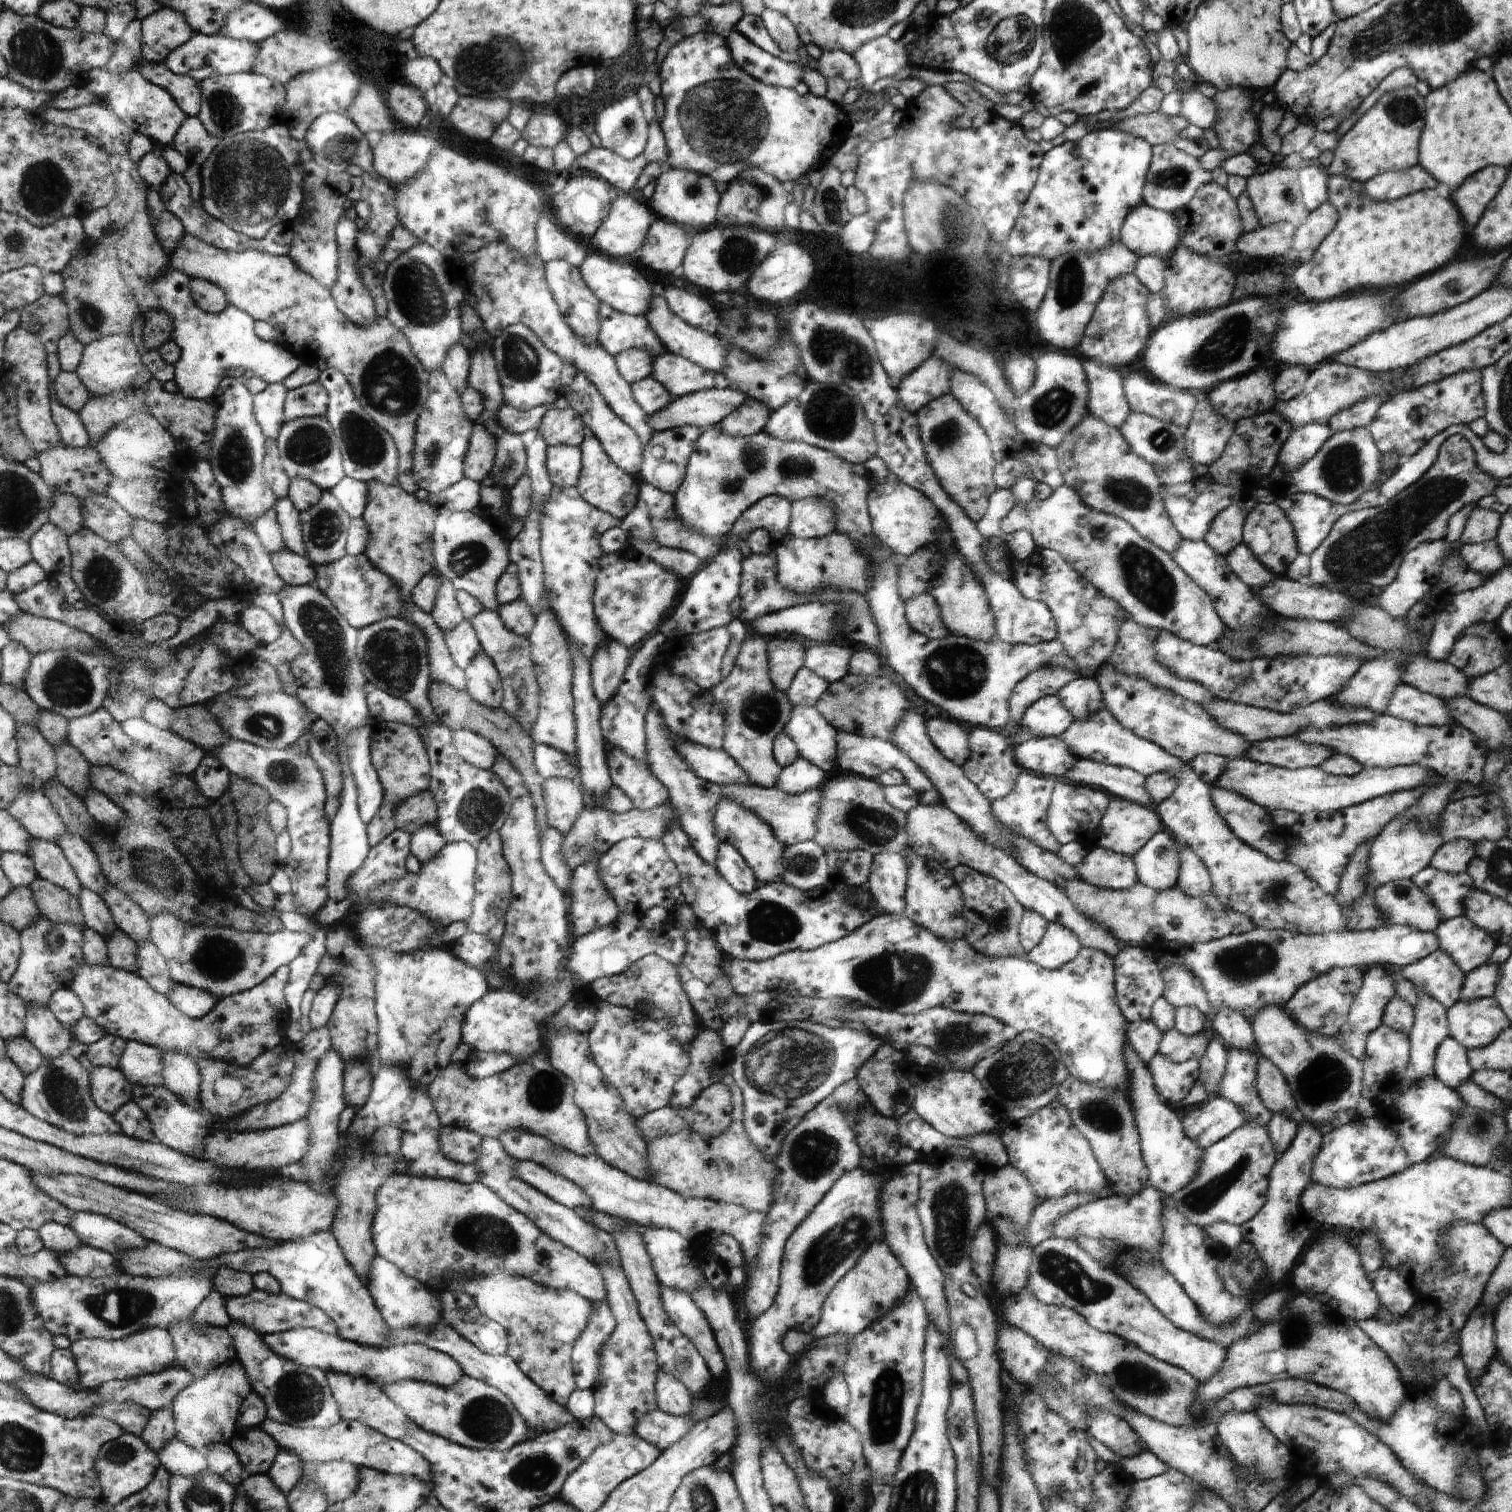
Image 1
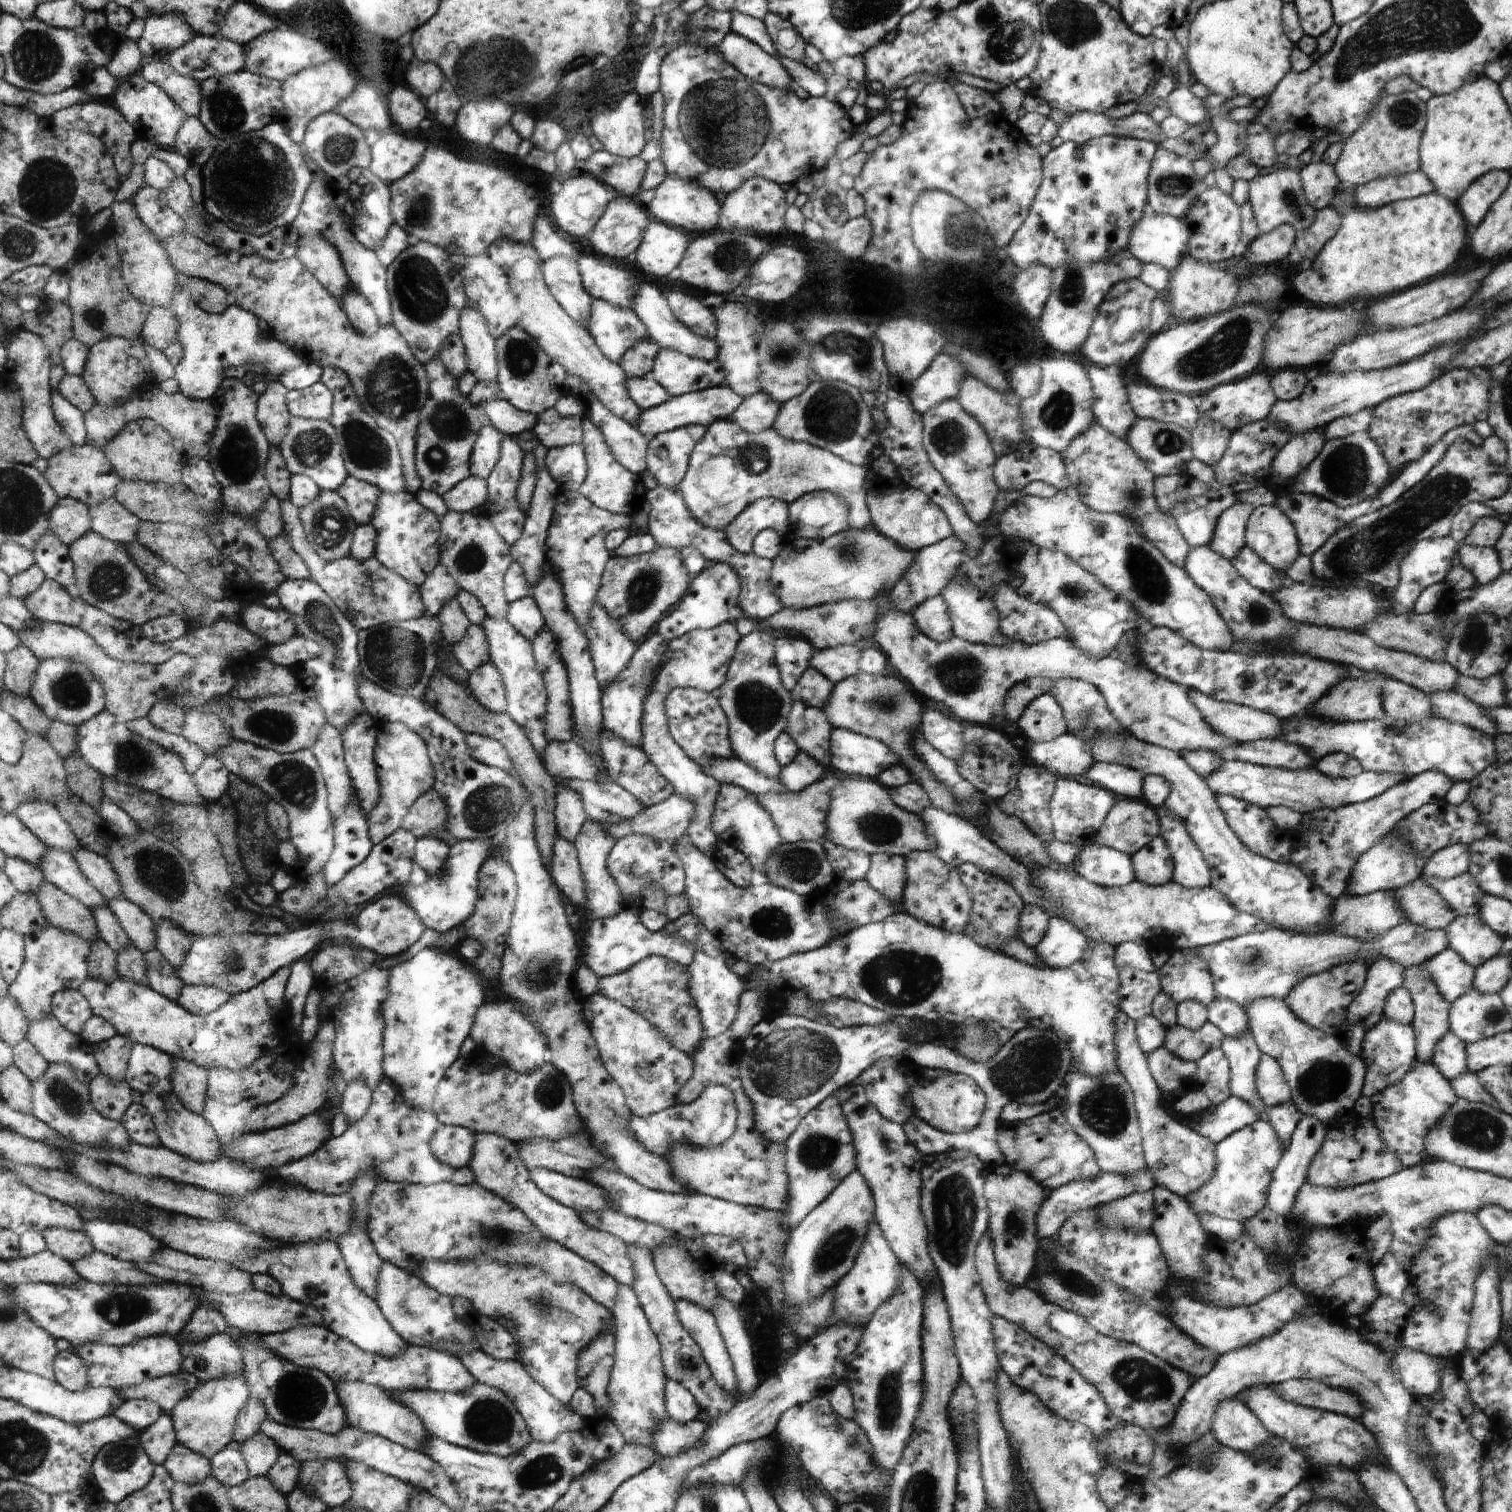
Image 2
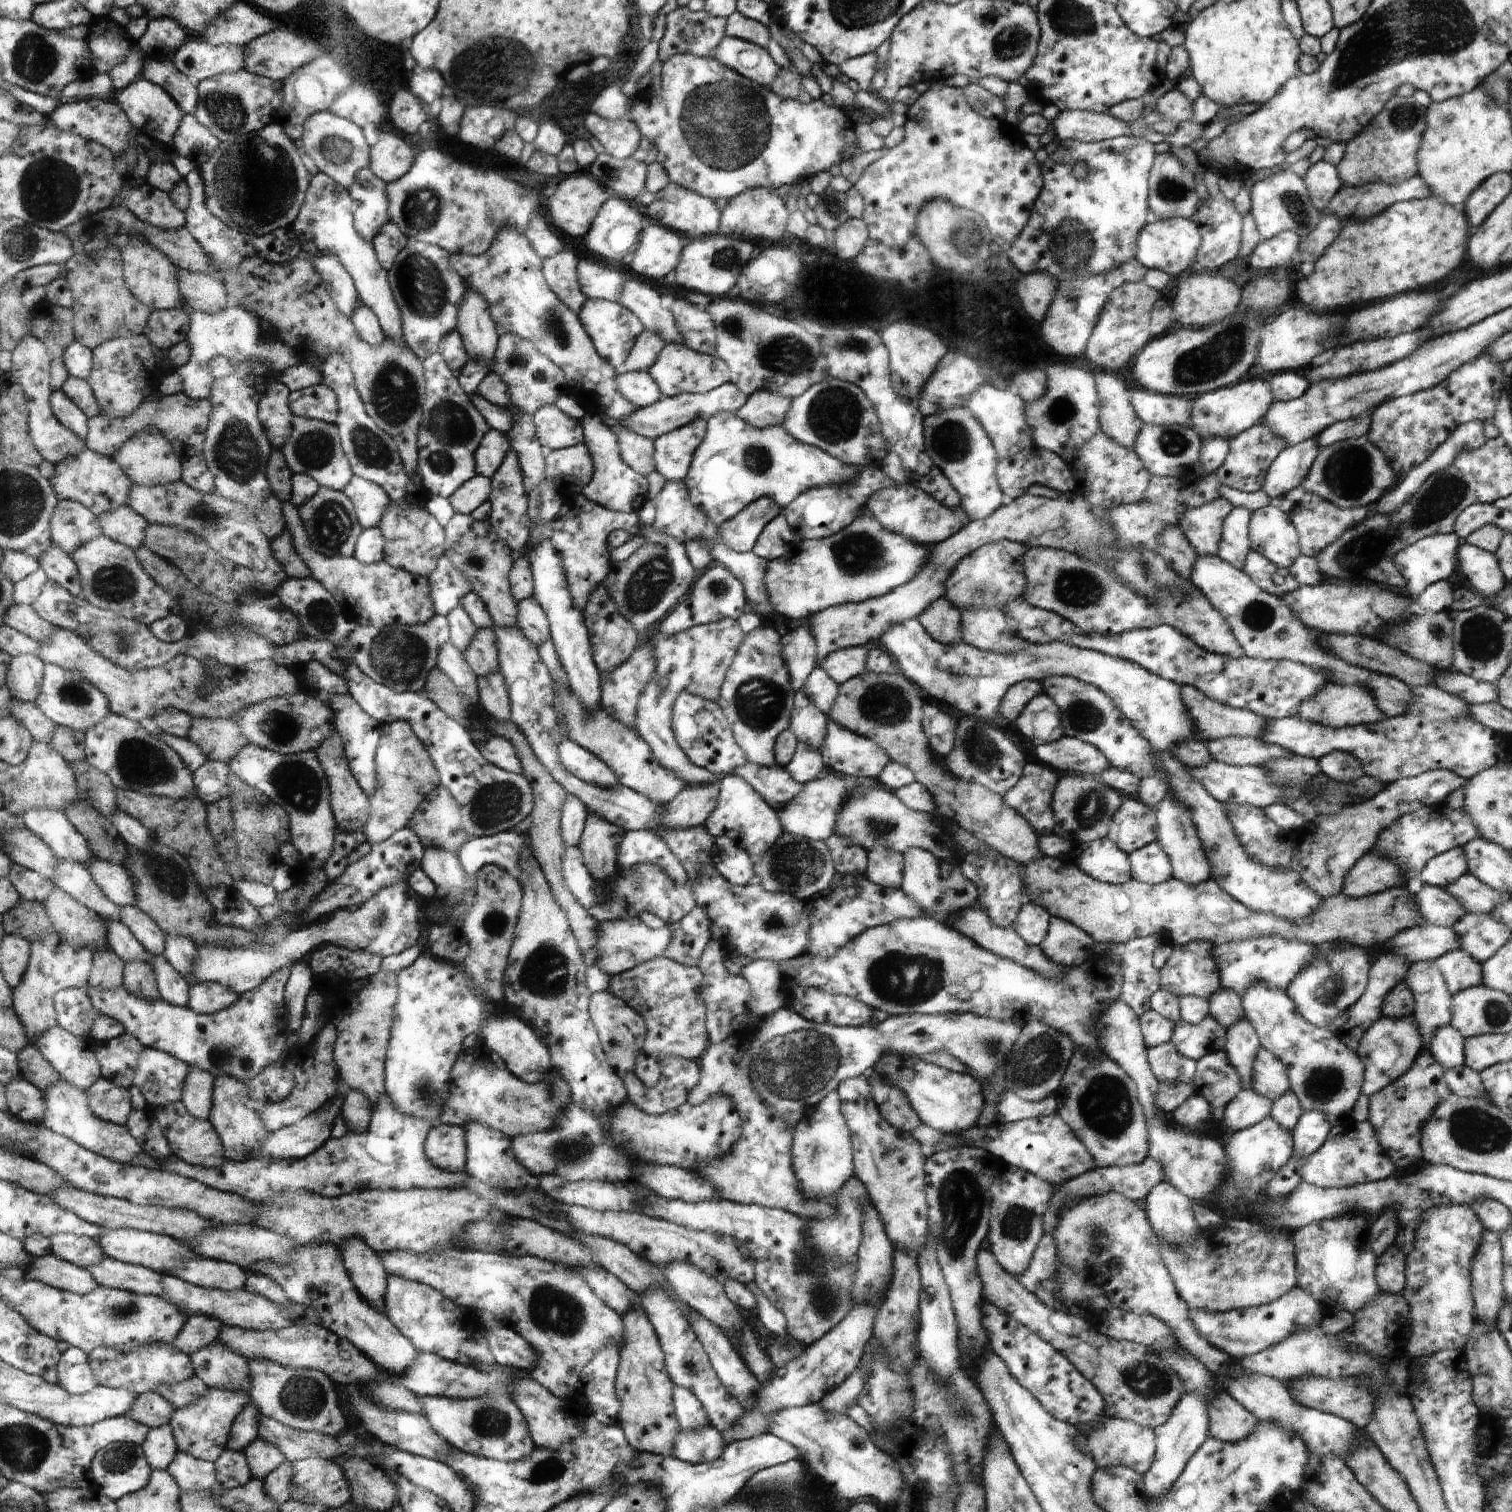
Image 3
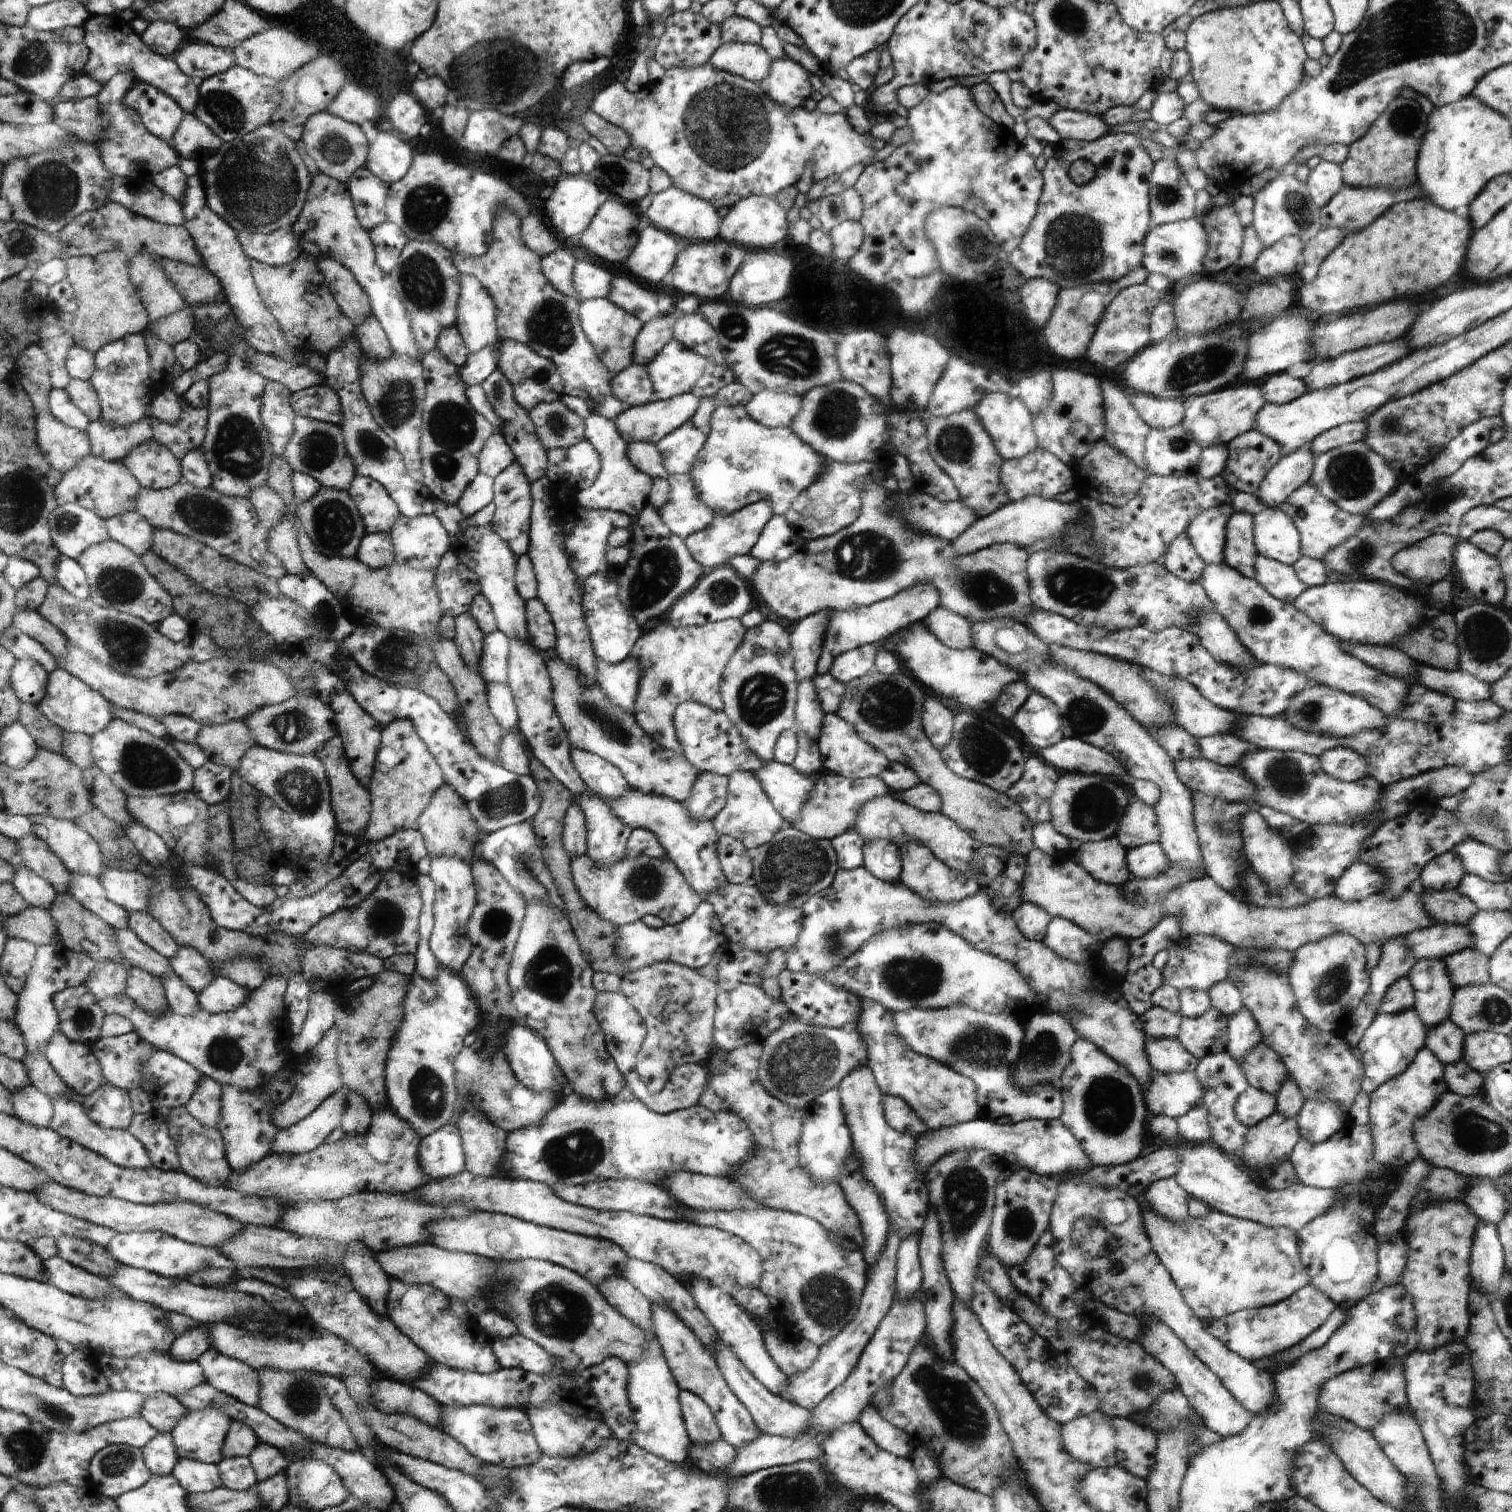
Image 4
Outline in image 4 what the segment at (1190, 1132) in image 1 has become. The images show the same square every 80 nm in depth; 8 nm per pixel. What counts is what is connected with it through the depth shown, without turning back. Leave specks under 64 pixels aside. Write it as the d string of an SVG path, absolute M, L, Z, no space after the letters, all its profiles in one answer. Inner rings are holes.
M1249 1086L1235 1104L1236 1116L1246 1126L1254 1126L1277 1112L1277 1096Z

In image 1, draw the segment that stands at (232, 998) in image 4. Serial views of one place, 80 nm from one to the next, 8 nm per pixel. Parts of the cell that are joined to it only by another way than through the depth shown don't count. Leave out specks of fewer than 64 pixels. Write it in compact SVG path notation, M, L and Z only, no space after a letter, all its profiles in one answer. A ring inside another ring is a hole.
M177 984L169 997L182 1012L194 1018L204 1018L209 1015L219 1000L213 992L182 984Z

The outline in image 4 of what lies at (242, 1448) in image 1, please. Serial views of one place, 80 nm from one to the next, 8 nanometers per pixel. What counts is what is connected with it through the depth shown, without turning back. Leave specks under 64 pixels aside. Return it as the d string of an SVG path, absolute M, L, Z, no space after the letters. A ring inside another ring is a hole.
M258 1441L248 1458L252 1463L258 1481L266 1481L270 1477L284 1473L288 1464L285 1454L277 1447Z

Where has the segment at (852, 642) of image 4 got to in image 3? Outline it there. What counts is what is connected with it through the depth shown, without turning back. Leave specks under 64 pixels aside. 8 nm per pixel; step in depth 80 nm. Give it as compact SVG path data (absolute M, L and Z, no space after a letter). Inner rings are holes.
M1024 492L988 517L968 521L952 537L931 546L933 557L930 557L929 565L912 581L900 585L892 593L859 603L830 607L803 620L802 623L811 626L815 636L817 664L820 665L829 654L837 650L869 646L872 642L880 640L881 634L893 624L921 617L934 601L945 596L946 580L964 557L968 557L985 544L998 541L1016 541L1028 548L1064 549L1094 562L1095 565L1102 564L1113 573L1117 572L1138 594L1149 598L1159 612L1162 624L1177 628L1208 652L1235 659L1246 655L1228 623L1209 600L1190 580L1182 579L1170 566L1166 566L1156 552L1146 550L1144 547L1133 547L1129 551L1116 548L1113 531L1101 522L1101 516L1093 510L1084 496L1076 495L1074 492L1061 493L1060 498L1054 500Z

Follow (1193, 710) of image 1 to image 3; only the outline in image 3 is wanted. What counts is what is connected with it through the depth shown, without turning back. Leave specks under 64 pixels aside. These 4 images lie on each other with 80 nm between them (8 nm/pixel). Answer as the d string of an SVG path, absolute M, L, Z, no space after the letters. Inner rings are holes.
M918 619L893 624L880 639L906 678L918 683L930 700L948 702L966 717L992 718L998 713L1006 692L1018 681L1042 681L1060 675L1081 679L1105 691L1138 732L1161 751L1166 751L1175 742L1197 738L1193 723L1186 714L1179 685L1152 674L1138 663L1102 651L1079 649L1056 641L1032 644L1017 655L1001 655L970 646L964 641L952 646L938 642Z

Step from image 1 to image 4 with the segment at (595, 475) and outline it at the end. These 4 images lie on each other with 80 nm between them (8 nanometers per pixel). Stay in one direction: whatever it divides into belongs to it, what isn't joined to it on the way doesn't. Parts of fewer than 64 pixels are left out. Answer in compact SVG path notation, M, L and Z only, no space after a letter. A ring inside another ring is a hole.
M590 413L585 420L585 440L599 452L601 458L601 471L595 478L594 484L588 489L581 490L576 496L575 503L590 509L616 511L630 515L634 520L640 516L648 506L650 494L654 485L649 474L633 465L627 455L628 443L618 434L614 421L605 419L599 414Z

